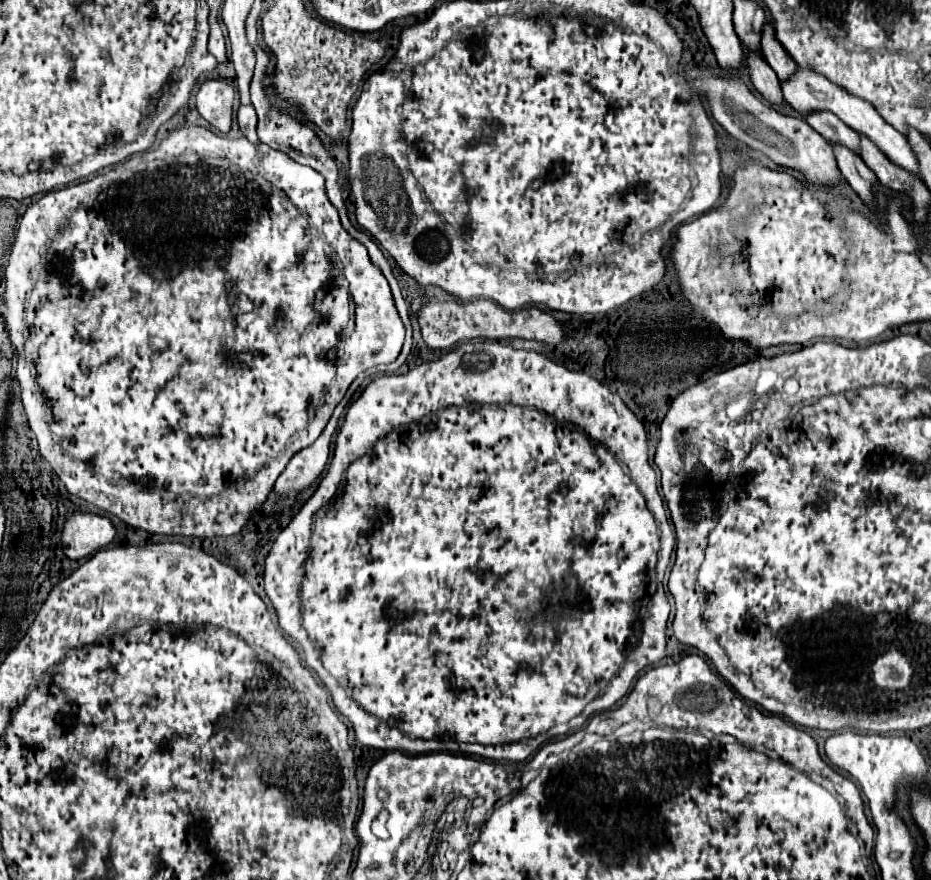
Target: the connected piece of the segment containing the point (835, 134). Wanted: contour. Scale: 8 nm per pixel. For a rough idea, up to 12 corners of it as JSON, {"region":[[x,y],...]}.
{"region":[[829,110],[805,114],[827,142],[859,154],[859,136]]}

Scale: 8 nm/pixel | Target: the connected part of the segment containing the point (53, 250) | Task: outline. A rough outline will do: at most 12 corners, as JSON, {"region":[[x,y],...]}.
{"region":[[171,130],[25,210],[41,456],[235,536],[405,328],[325,178]]}

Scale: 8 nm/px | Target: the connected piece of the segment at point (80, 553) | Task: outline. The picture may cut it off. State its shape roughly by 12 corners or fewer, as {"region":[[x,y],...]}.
{"region":[[77,512],[63,528],[63,552],[81,560],[115,538],[107,516]]}

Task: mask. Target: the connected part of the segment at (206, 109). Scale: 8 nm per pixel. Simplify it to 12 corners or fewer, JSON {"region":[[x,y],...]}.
{"region":[[205,80],[197,112],[219,132],[231,130],[233,88]]}

